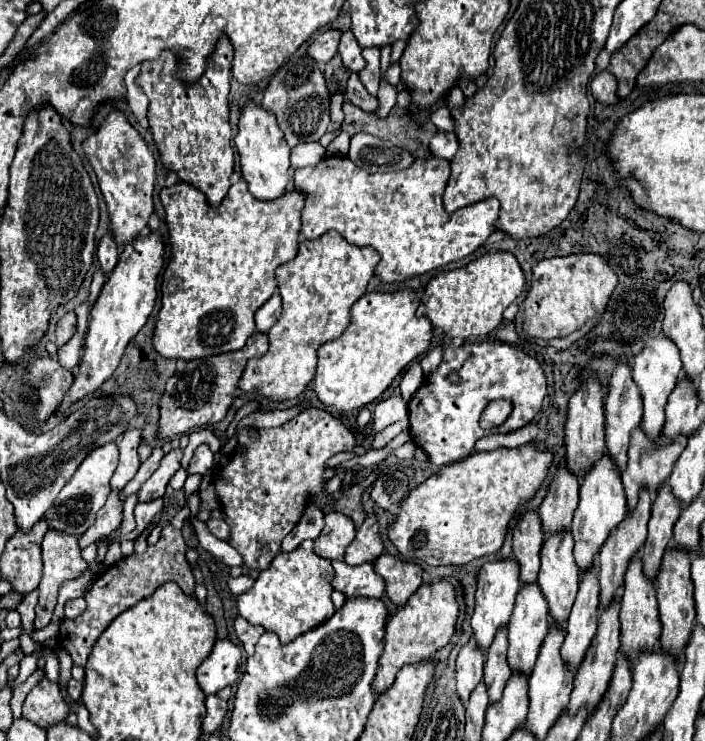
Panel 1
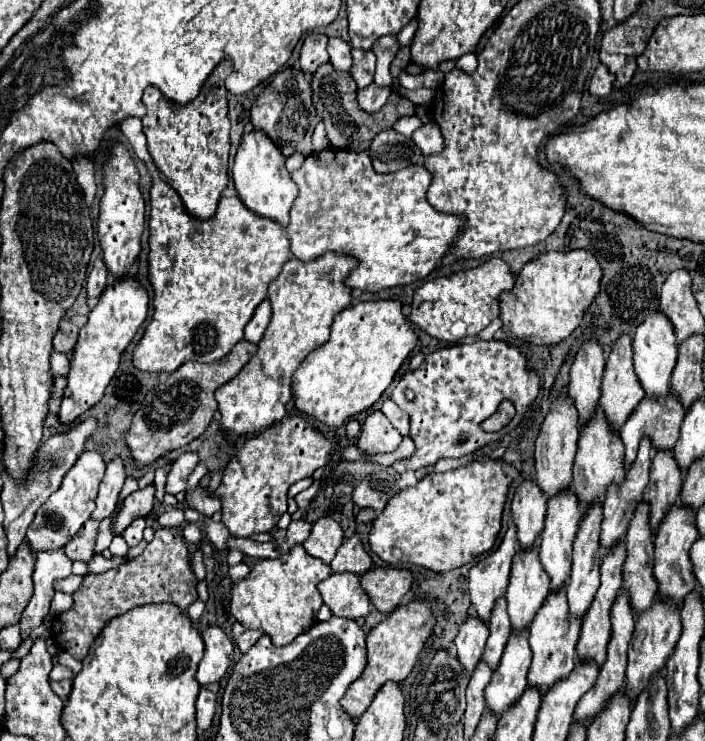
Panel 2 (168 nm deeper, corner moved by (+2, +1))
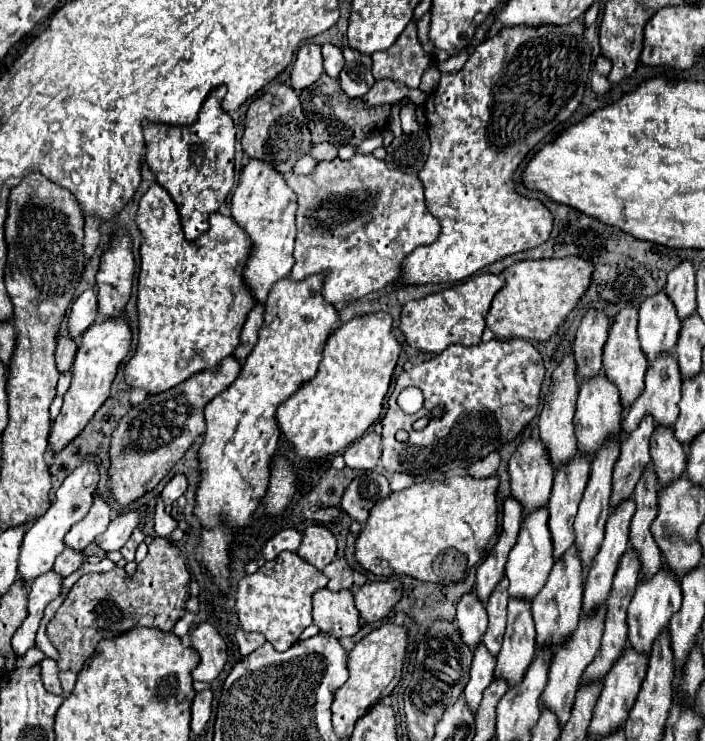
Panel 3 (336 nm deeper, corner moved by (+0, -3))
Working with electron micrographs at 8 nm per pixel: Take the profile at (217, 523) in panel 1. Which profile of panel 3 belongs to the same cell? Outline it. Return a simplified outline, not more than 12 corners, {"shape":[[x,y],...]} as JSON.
{"shape":[[293,528],[277,532],[265,546],[265,560],[283,550],[297,550],[301,534]]}

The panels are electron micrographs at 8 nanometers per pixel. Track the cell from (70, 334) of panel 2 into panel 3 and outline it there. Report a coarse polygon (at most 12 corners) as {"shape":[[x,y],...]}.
{"shape":[[69,336],[59,338],[55,360],[59,372],[69,372],[77,344]]}

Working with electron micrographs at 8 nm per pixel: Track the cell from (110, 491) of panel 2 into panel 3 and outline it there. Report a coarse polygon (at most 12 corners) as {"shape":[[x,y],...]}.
{"shape":[[95,498],[87,516],[67,532],[65,546],[83,552],[111,522]]}

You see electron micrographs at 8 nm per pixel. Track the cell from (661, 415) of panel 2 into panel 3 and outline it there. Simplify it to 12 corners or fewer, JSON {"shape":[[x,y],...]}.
{"shape":[[673,352],[647,368],[645,388],[623,418],[631,434],[645,414],[679,416],[681,374]]}

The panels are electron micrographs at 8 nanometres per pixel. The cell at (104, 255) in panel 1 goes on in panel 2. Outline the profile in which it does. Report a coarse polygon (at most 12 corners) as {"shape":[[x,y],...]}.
{"shape":[[97,258],[87,280],[89,298],[97,298],[107,286],[109,272]]}

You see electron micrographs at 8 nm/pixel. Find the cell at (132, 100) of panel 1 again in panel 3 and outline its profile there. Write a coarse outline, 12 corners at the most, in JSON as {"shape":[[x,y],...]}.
{"shape":[[153,182],[125,382],[159,394],[231,356],[253,296],[231,216],[185,240]]}

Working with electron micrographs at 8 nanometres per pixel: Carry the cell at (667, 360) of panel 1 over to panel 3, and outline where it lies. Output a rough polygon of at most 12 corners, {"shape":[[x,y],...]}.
{"shape":[[663,290],[639,306],[649,362],[675,348],[681,320]]}

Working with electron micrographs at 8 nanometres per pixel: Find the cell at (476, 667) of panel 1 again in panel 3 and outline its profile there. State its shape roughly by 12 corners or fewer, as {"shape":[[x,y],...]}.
{"shape":[[475,592],[461,596],[457,626],[469,648],[487,630],[485,604]]}

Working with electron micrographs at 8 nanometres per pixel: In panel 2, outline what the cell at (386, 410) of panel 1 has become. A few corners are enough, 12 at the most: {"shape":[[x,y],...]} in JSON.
{"shape":[[381,410],[361,428],[357,446],[369,454],[393,452],[401,434]]}

